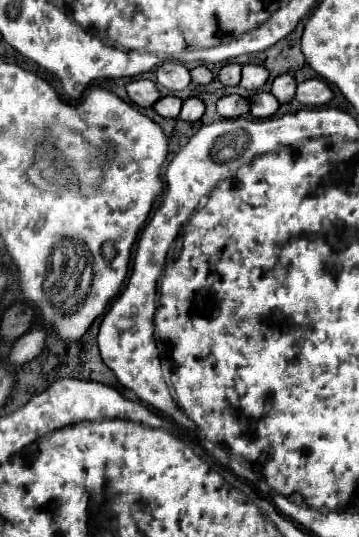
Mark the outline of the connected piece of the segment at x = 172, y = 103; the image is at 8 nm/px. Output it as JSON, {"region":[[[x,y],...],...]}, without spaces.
{"region":[[[168,95],[168,97],[160,97],[154,105],[156,113],[162,115],[162,117],[178,117],[180,109],[182,109],[182,99],[174,97],[174,95]]]}

